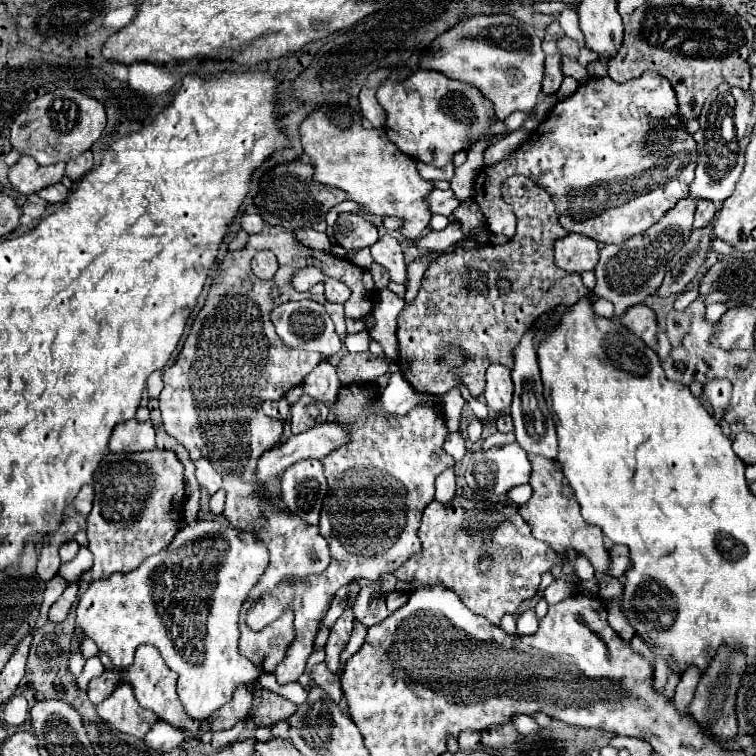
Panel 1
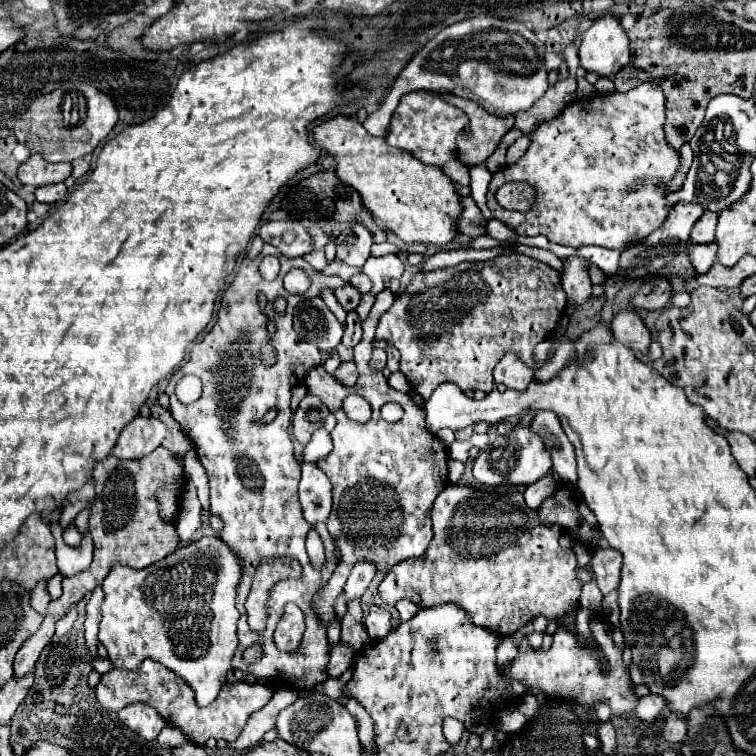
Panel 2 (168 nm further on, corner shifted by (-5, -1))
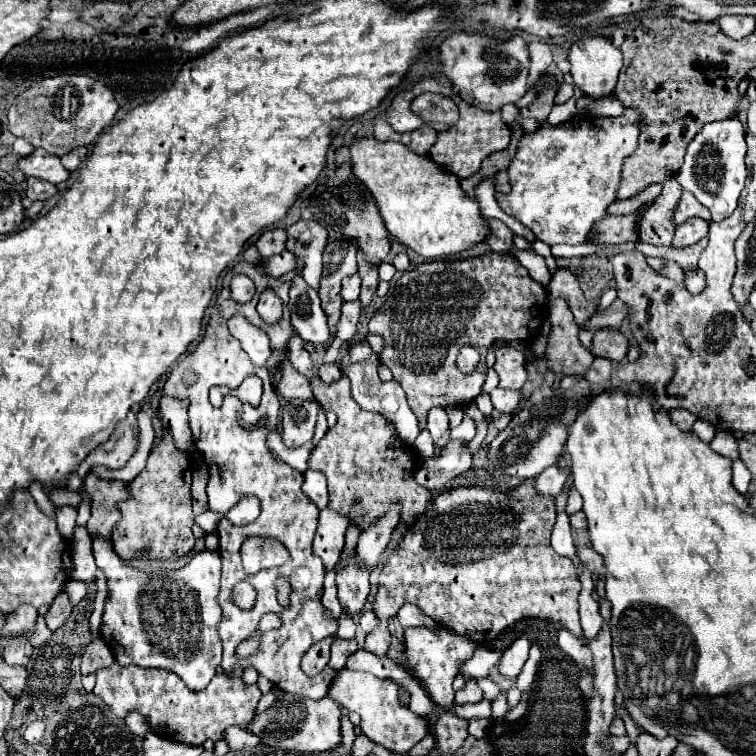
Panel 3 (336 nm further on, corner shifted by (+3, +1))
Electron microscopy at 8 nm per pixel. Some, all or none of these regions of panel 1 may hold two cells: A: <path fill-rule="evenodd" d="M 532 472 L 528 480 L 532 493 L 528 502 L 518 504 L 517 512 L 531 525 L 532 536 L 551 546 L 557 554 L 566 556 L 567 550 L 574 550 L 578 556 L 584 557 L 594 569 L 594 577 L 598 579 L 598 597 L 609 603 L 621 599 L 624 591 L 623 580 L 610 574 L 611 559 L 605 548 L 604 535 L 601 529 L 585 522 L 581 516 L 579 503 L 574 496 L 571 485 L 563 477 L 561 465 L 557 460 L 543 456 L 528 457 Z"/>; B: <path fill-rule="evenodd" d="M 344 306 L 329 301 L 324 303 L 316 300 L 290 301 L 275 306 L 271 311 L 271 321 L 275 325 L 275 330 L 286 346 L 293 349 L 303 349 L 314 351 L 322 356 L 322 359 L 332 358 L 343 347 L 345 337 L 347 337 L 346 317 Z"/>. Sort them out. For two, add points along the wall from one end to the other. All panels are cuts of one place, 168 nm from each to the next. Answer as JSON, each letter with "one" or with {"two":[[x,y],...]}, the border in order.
{"A":"one","B":{"two":[[324,303],[335,332],[342,342]]}}

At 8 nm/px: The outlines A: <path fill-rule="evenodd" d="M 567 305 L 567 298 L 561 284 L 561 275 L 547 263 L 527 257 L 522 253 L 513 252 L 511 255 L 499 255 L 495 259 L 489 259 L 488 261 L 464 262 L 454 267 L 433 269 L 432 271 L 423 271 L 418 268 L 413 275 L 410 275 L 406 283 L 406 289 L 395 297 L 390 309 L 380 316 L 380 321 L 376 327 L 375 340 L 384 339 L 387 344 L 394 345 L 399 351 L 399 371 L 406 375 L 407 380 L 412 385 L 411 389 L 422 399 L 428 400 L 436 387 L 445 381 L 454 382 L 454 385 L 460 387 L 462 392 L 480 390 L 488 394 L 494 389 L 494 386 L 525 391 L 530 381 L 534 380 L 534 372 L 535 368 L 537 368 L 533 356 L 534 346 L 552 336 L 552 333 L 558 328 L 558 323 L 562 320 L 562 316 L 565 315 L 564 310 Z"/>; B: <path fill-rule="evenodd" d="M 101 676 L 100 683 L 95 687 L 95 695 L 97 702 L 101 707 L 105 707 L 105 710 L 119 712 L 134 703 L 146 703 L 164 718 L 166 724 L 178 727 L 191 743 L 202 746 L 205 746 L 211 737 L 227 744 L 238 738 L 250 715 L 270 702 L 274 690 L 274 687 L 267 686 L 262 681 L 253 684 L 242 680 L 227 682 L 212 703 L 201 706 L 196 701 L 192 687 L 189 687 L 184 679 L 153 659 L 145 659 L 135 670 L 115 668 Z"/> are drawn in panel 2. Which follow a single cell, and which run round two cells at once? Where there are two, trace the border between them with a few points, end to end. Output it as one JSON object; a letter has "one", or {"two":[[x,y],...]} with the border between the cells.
{"A":{"two":[[534,368],[510,350],[493,368],[492,376],[495,385]]},"B":"one"}

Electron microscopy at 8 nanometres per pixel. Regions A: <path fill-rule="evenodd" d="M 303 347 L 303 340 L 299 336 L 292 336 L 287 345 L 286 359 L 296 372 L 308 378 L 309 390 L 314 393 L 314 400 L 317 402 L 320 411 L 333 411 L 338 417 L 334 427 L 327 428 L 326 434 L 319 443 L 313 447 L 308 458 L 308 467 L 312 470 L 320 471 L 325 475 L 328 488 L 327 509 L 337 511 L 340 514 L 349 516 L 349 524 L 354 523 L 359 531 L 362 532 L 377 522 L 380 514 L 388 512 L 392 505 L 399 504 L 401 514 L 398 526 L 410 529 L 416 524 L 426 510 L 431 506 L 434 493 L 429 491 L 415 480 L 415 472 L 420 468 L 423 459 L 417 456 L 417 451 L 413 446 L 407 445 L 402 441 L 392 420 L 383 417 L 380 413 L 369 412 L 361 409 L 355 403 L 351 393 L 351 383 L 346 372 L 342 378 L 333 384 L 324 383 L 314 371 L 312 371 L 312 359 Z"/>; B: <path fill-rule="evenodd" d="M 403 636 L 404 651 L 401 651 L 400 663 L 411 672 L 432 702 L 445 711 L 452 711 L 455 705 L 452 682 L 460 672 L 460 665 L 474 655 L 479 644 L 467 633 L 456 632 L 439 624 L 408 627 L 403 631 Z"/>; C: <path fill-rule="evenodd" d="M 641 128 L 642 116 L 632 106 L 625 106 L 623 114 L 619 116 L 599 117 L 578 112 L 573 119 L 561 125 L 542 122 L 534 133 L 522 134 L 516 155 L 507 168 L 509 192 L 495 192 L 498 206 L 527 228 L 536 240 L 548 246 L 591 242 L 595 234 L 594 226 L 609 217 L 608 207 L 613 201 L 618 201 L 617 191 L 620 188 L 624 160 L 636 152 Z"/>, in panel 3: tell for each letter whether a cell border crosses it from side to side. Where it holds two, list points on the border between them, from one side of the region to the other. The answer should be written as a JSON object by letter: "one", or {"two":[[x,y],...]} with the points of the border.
{"A":"one","B":"one","C":"one"}

